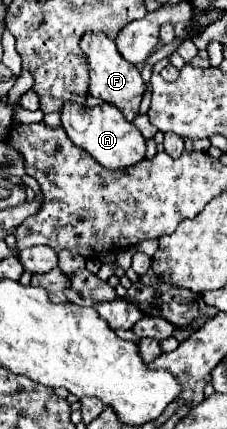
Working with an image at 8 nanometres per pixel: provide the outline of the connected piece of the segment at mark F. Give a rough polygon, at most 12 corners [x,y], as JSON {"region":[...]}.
{"region":[[87,32],[89,94],[117,104],[125,118],[139,114],[139,70],[105,34]]}

